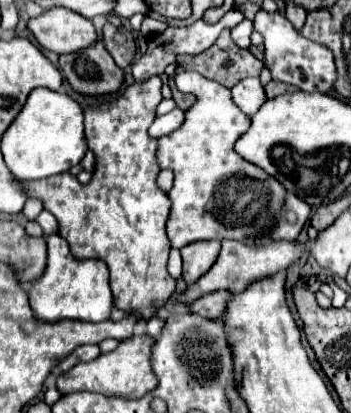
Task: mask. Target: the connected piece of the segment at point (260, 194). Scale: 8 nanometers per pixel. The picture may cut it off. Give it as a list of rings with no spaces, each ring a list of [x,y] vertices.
[[[178,71],[174,81],[180,91],[194,93],[196,103],[186,111],[186,119],[176,131],[158,139],[156,161],[160,169],[170,169],[174,173],[174,187],[170,189],[172,209],[166,223],[172,247],[180,249],[188,243],[204,239],[216,239],[216,241],[266,239],[268,233],[278,223],[278,217],[286,201],[286,189],[282,187],[282,183],[278,183],[278,179],[270,177],[264,169],[258,169],[258,165],[250,165],[250,161],[238,157],[238,153],[234,151],[234,143],[249,129],[251,119],[234,104],[230,89],[202,77],[196,71]]]

